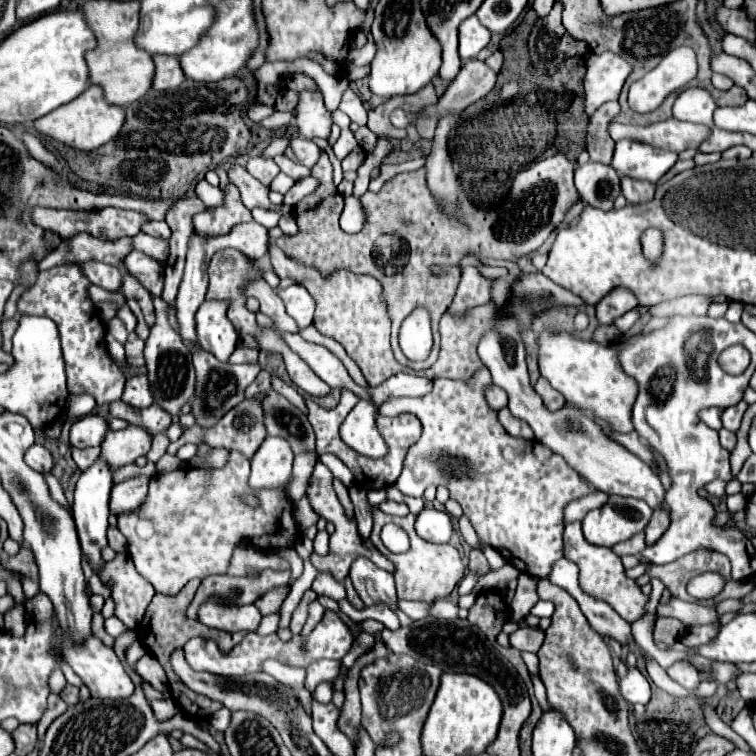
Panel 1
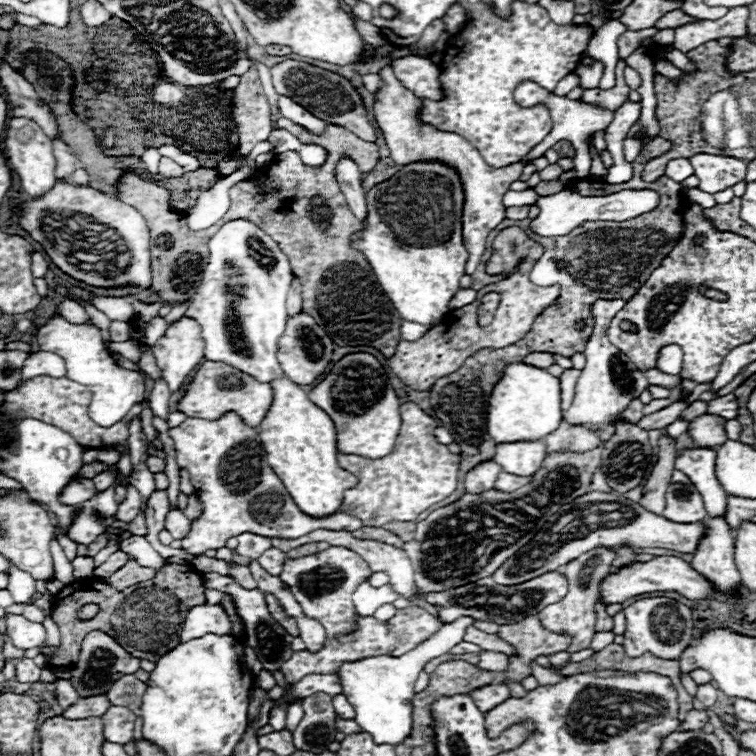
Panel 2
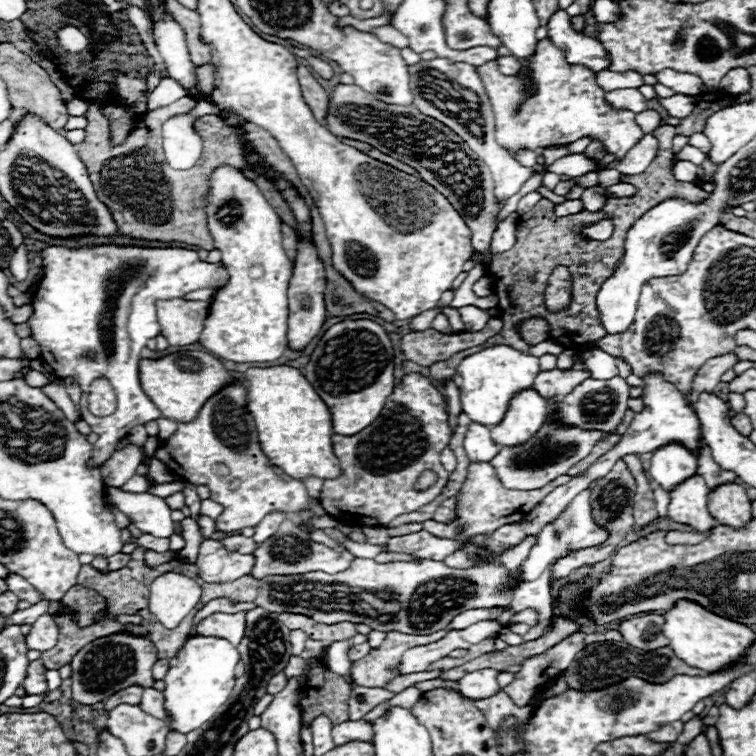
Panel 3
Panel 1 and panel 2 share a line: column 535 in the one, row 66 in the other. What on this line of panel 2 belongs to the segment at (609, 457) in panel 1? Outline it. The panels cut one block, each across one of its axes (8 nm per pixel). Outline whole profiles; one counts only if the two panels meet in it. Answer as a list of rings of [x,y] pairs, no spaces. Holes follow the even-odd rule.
[[[418,56],[394,58],[390,66],[400,84],[404,88],[410,88],[418,98],[432,98],[432,100],[442,98],[442,90],[438,84],[440,70],[428,58]]]

